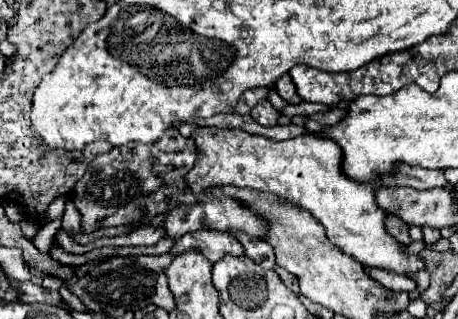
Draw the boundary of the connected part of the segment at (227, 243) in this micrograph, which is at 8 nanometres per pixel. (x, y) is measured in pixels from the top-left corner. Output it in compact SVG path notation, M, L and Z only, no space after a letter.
M206 228L184 234L182 238L174 240L174 246L170 248L170 254L176 256L176 254L180 254L184 250L190 250L190 248L204 252L210 258L210 262L218 262L224 254L234 254L234 256L244 254L240 242L234 236L222 234L222 232L216 232L216 230L206 230Z

